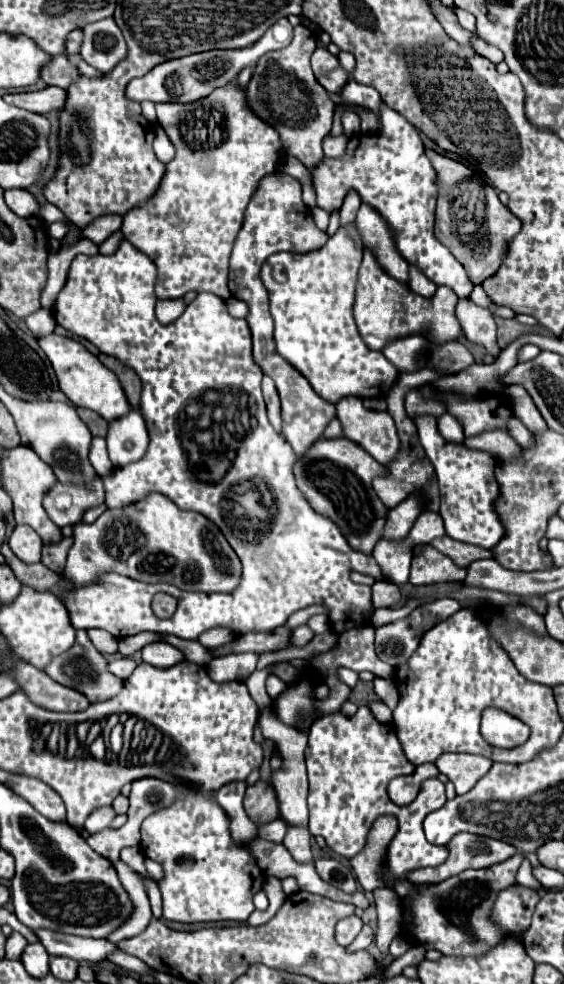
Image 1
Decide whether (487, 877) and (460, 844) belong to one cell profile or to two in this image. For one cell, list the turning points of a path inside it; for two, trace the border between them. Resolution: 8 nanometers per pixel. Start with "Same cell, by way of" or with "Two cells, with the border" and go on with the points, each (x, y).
Two cells, with the border (424, 886), (439, 884), (466, 870), (489, 868), (494, 866), (494, 864), (500, 864), (500, 862), (508, 860), (508, 858), (511, 858), (518, 852)

